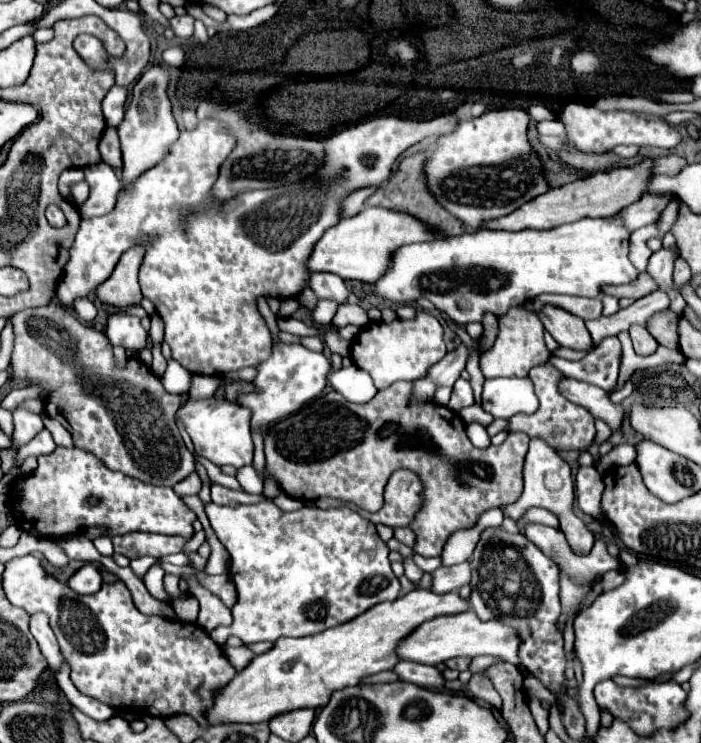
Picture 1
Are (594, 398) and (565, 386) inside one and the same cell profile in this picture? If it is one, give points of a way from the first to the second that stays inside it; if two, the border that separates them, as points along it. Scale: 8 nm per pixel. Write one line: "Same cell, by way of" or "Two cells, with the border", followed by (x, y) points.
Same cell, by way of (578, 392)

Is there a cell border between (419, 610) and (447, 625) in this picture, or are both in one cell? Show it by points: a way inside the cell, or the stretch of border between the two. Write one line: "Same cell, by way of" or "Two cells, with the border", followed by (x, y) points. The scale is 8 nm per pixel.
Two cells, with the border (408, 636), (411, 632), (414, 632), (414, 629), (417, 629), (421, 624), (429, 620), (433, 620), (433, 618), (460, 614), (470, 609)

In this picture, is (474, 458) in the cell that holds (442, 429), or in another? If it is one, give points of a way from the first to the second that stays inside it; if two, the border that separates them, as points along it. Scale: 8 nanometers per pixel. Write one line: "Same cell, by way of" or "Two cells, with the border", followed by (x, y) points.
Same cell, by way of (449, 447)

